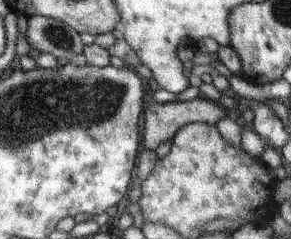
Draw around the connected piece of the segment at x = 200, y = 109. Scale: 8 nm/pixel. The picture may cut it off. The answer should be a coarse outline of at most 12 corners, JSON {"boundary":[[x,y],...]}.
{"boundary":[[204,97],[154,102],[144,111],[142,147],[155,150],[184,124],[216,125],[226,108]]}

